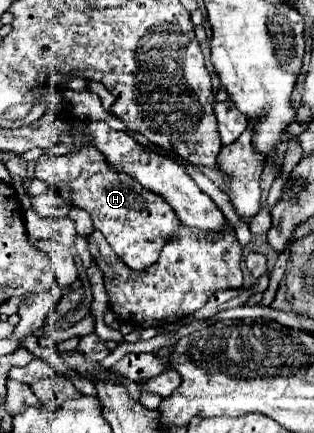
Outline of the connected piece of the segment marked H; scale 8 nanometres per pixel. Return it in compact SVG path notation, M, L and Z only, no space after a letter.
M81 148L71 156L39 160L35 166L35 178L47 182L65 202L71 202L71 206L89 212L95 230L105 236L115 254L133 270L151 266L159 258L165 238L179 226L173 208L161 196L149 192L131 176L113 172L95 148Z

